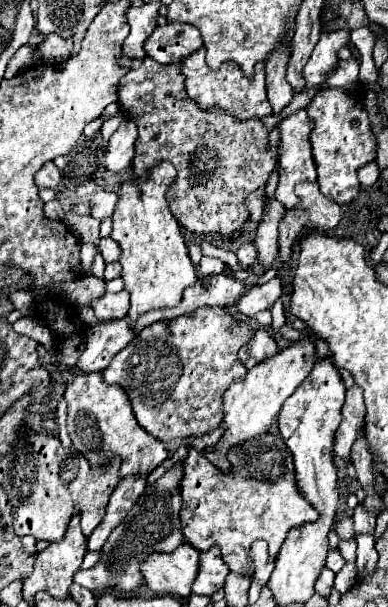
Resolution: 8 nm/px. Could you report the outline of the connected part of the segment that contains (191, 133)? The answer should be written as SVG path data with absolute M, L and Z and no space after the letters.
M145 57L139 69L127 71L121 77L117 103L137 125L135 175L145 179L163 161L171 161L177 169L167 201L179 225L193 233L229 235L247 221L243 199L263 187L263 181L267 181L277 163L275 153L267 153L269 131L259 119L235 121L221 109L199 109L185 93L181 63L159 65L151 57Z

